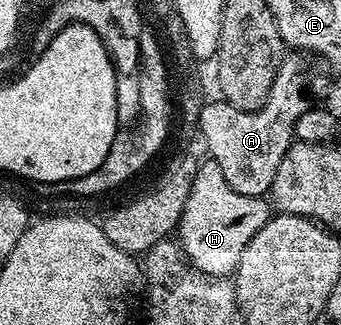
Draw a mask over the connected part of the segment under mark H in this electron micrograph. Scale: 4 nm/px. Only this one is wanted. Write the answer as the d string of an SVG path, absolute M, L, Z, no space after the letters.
M206 157L194 173L178 216L178 247L185 260L202 274L230 275L237 267L241 250L270 216L271 206L264 197L249 197L229 188L219 164Z

